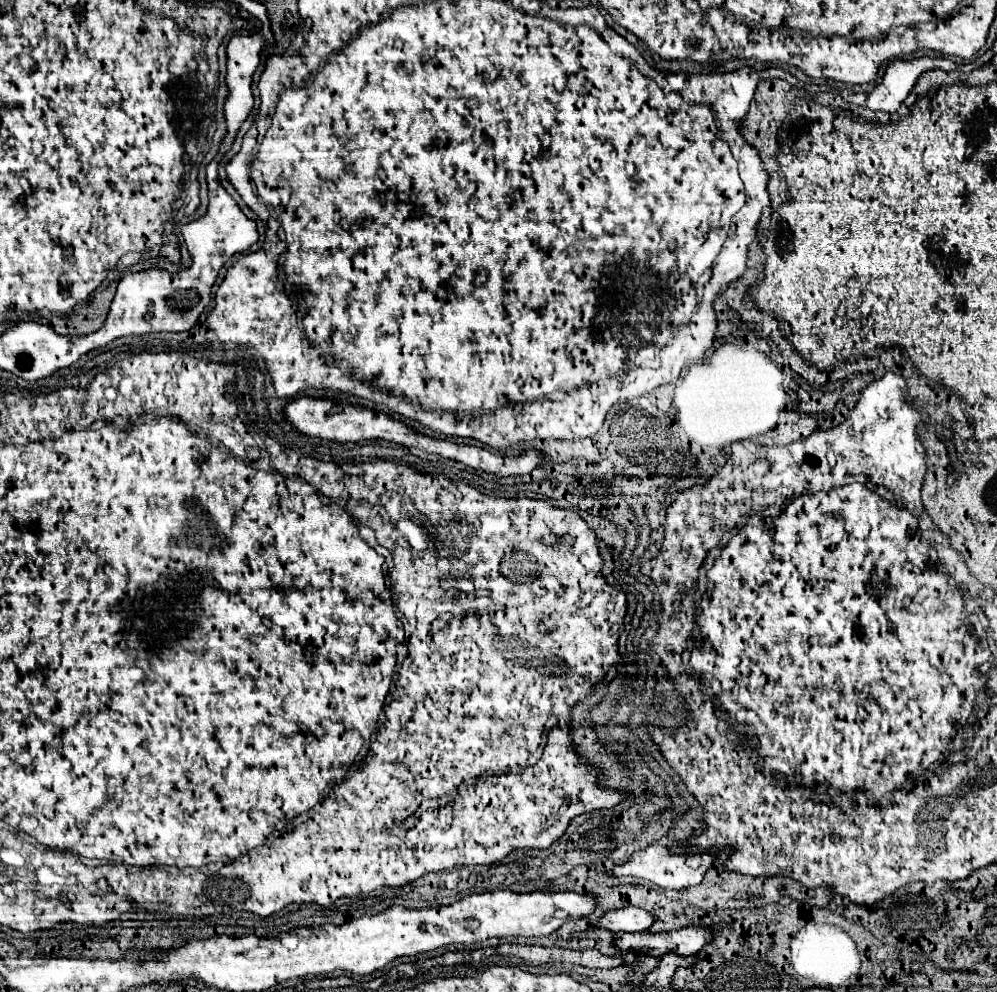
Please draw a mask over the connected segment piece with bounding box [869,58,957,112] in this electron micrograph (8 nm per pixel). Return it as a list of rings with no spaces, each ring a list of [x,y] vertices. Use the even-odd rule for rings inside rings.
[[[917,58],[917,60],[893,60],[885,72],[883,82],[873,90],[873,100],[869,100],[871,110],[897,112],[901,102],[913,90],[917,78],[933,68],[957,70],[957,64],[949,58]]]

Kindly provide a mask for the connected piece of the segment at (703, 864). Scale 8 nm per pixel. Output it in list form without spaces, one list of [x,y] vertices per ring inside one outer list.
[[[653,844],[653,846],[647,846],[643,850],[633,852],[631,858],[625,864],[615,866],[607,874],[613,876],[613,878],[623,878],[623,876],[643,878],[643,880],[649,880],[649,882],[657,884],[659,888],[689,888],[689,886],[695,886],[703,880],[705,870],[709,868],[707,862],[709,862],[709,866],[713,864],[711,854],[709,854],[709,858],[707,858],[707,854],[673,854],[665,846]]]

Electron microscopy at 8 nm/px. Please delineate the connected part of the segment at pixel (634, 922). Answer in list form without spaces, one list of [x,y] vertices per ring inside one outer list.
[[[635,906],[609,910],[597,920],[597,926],[609,932],[645,932],[651,924],[653,924],[653,916],[643,908],[635,908]]]

